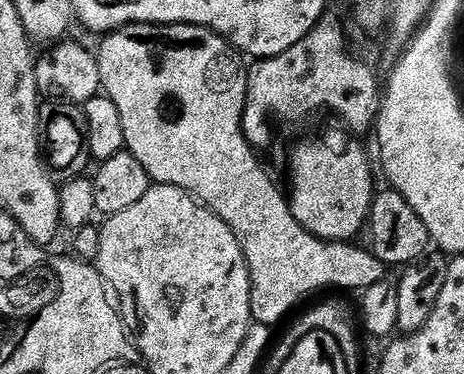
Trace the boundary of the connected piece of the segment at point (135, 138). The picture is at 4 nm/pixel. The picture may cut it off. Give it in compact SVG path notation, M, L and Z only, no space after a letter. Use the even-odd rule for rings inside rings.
M132 23L130 27L123 27L119 31L106 34L102 39L105 40L101 43L101 51L96 52L99 77L101 78L101 91L111 101L115 101L115 109L119 109L119 117L123 121L123 137L125 138L127 150L133 154L135 161L139 161L139 165L143 165L143 169L147 169L150 180L154 184L166 183L172 187L183 189L188 195L192 195L198 203L205 204L210 211L217 214L231 229L231 233L235 233L243 257L249 266L253 323L276 325L300 299L307 298L312 291L321 291L324 287L342 287L345 291L364 293L371 285L375 285L381 279L386 278L386 264L380 263L372 250L359 248L353 241L323 240L318 235L312 235L303 225L299 225L299 221L293 215L293 210L289 207L289 200L283 194L282 188L280 191L273 184L272 177L261 168L261 163L257 160L258 152L245 139L241 121L247 99L249 72L247 63L244 63L246 60L242 58L237 48L232 47L222 35L215 34L209 27L200 27L194 23Z

